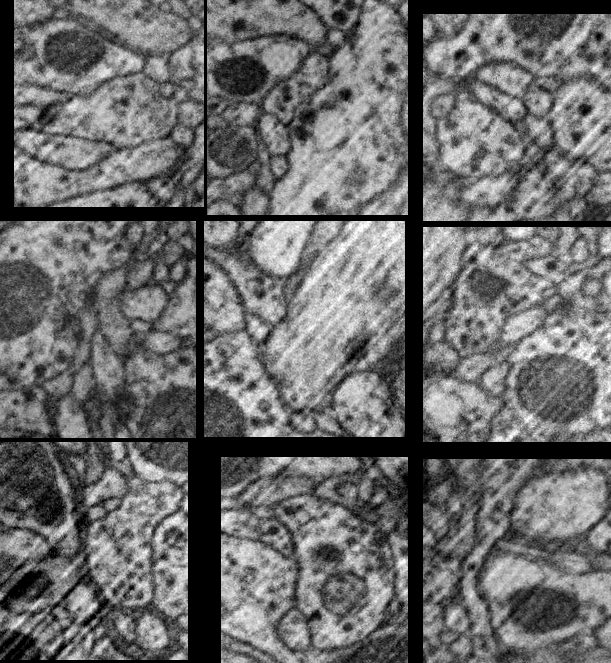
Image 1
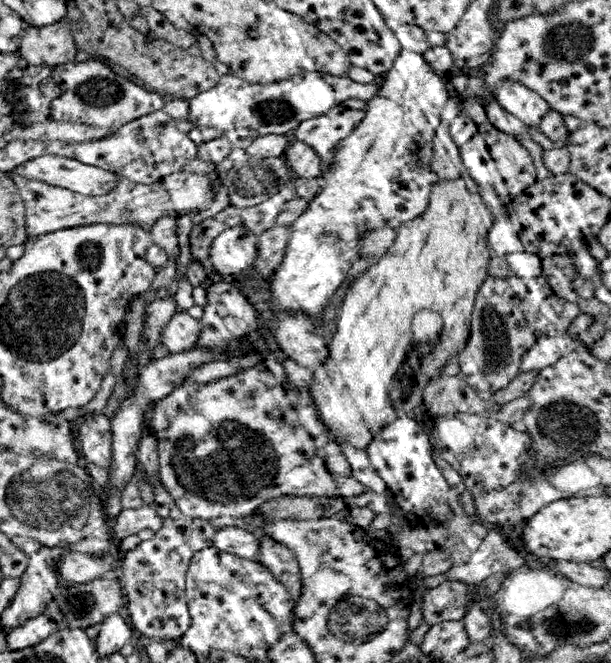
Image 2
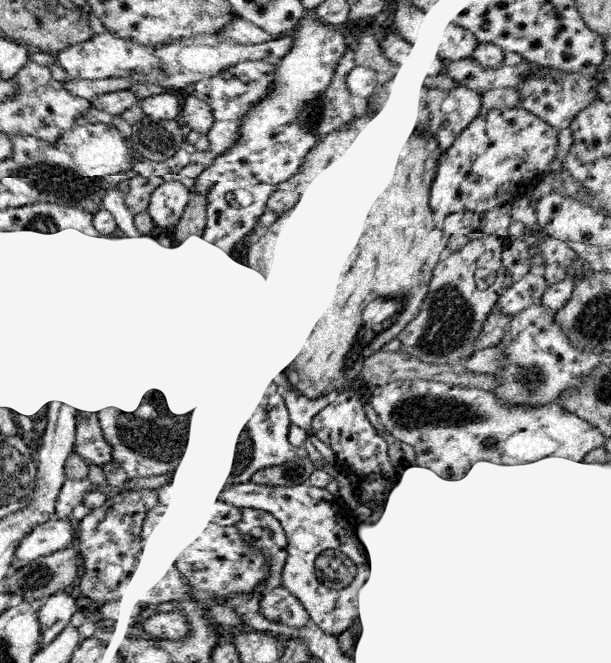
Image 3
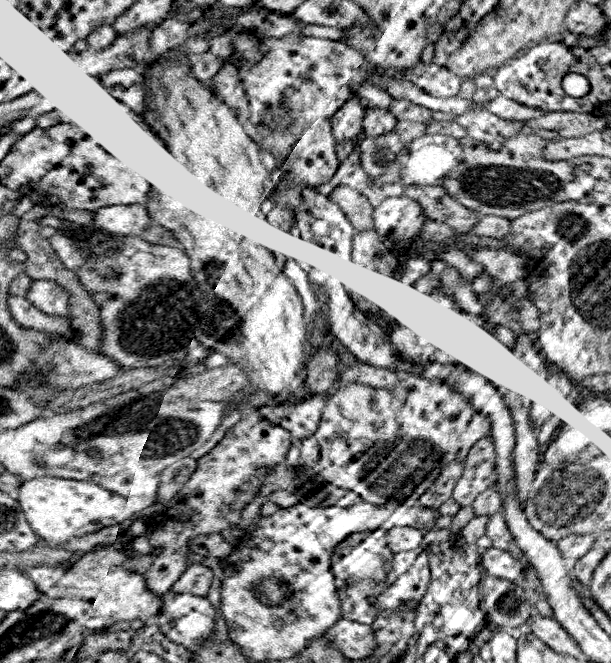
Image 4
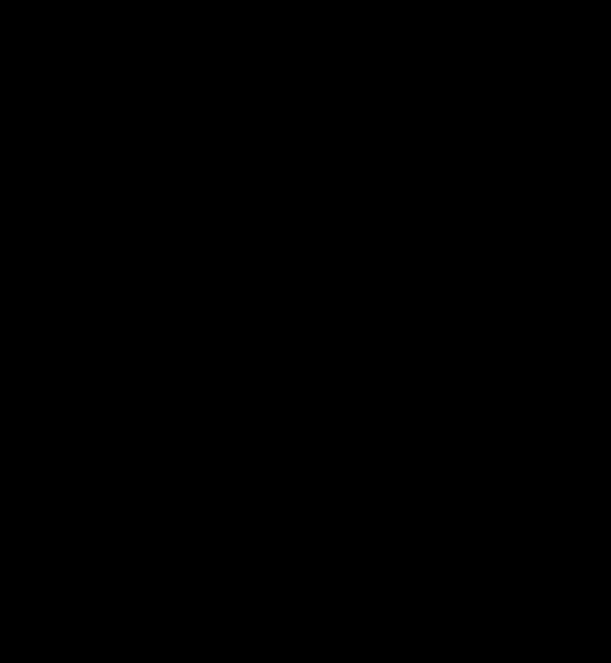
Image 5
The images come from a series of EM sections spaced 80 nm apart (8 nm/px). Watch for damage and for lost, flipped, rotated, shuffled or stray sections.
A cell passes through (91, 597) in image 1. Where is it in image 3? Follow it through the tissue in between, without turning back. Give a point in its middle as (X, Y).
(59, 612)

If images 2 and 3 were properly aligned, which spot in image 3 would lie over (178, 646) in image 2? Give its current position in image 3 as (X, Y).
(162, 610)

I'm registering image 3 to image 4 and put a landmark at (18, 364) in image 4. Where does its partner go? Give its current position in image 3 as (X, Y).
(561, 346)

